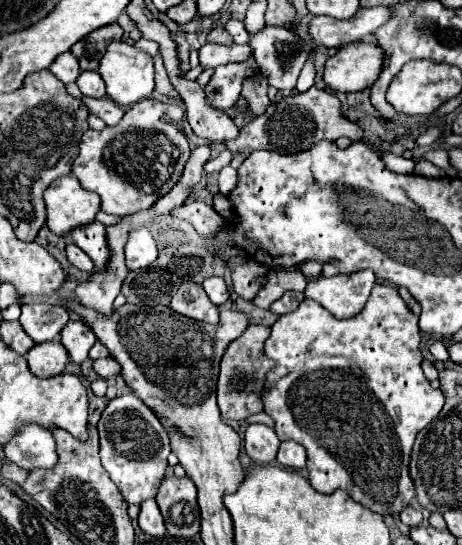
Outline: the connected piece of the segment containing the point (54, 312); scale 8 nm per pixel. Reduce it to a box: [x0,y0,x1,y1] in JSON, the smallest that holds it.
[20,303,68,343]

